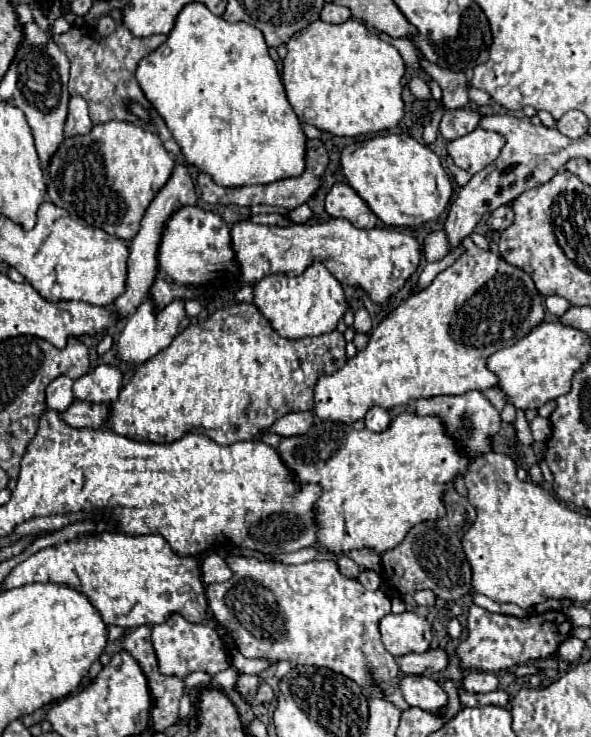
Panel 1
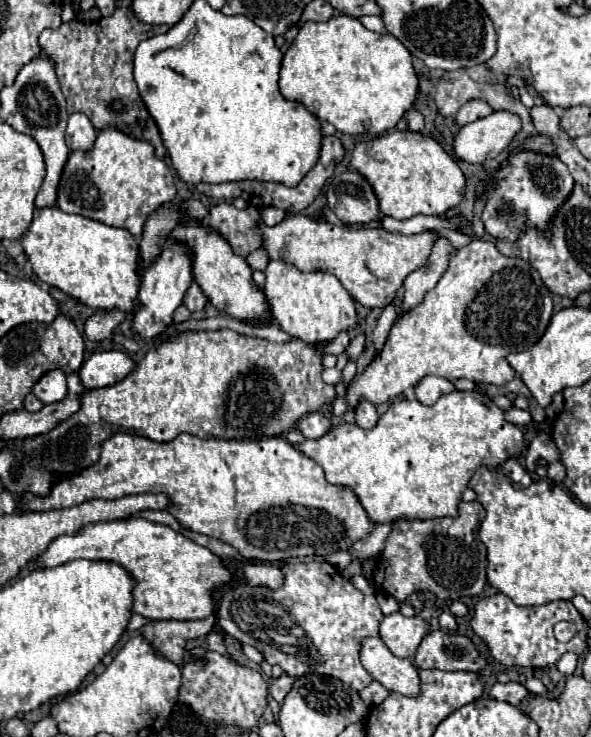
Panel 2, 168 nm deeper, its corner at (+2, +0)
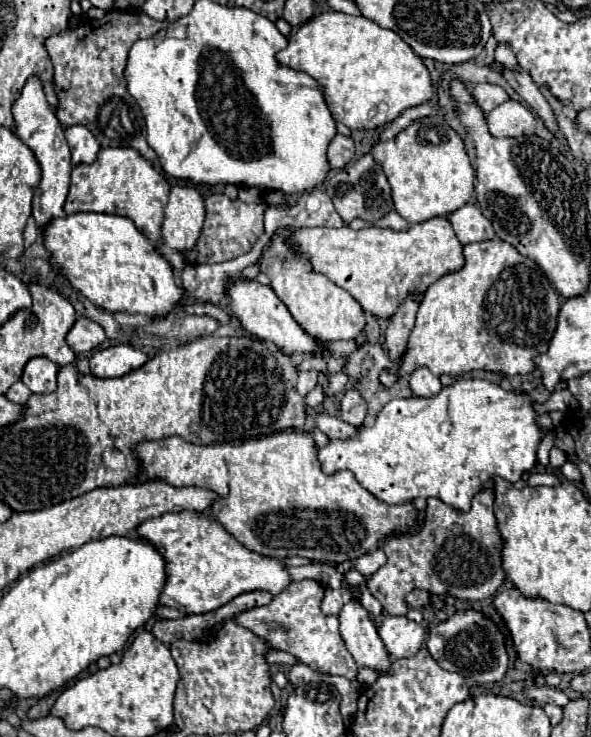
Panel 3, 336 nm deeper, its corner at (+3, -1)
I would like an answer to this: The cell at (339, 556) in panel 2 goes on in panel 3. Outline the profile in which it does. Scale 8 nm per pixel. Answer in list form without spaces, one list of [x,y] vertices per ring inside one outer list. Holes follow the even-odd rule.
[[[377,549],[375,553],[367,553],[367,555],[359,557],[359,559],[355,559],[355,569],[357,569],[359,573],[363,573],[365,577],[369,577],[369,575],[375,573],[385,561],[387,561],[387,557],[385,557],[383,549]]]

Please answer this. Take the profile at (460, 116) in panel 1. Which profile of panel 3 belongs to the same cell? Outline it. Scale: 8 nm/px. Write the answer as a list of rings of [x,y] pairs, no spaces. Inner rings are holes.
[[[479,83],[473,87],[473,93],[485,113],[489,113],[491,109],[495,109],[497,105],[501,105],[509,99],[507,91],[495,83]]]

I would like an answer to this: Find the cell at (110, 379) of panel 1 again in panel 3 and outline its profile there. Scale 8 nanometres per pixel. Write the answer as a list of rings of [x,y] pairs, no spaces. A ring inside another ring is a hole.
[[[115,345],[93,353],[91,373],[95,377],[121,377],[139,369],[147,359],[147,353],[131,345]]]

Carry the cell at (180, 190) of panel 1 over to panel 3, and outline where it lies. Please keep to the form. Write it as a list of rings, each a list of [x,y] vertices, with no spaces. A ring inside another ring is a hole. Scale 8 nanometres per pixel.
[[[79,317],[75,325],[69,329],[65,341],[75,353],[87,353],[105,341],[105,331],[101,325],[87,317]]]

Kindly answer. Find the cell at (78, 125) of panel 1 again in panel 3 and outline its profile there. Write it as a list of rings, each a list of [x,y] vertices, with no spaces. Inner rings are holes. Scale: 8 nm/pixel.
[[[75,125],[71,129],[65,129],[65,137],[73,155],[73,165],[93,163],[97,159],[97,153],[101,147],[87,127]]]

